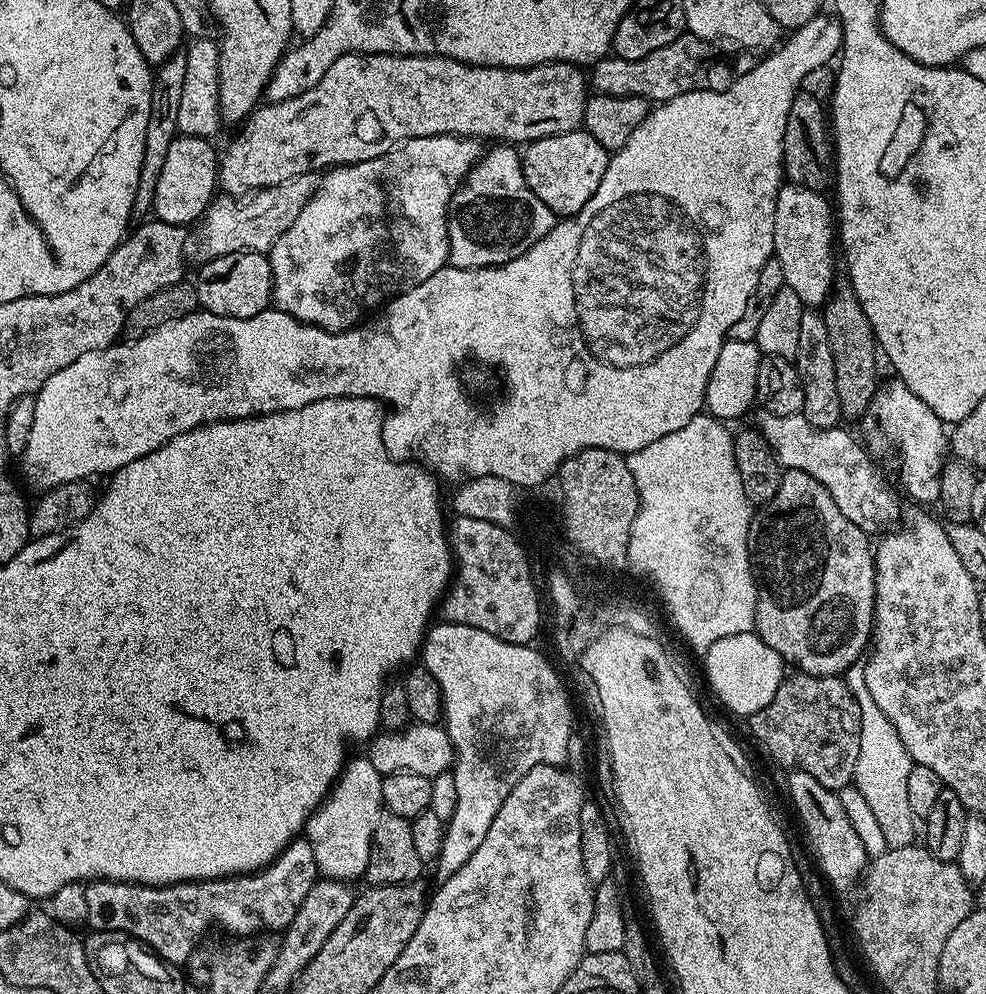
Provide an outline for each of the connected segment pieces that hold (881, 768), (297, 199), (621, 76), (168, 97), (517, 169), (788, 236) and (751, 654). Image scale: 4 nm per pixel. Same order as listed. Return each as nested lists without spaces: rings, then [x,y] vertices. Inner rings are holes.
[[[863,667],[849,668],[846,683],[860,707],[860,749],[854,788],[860,791],[865,806],[872,811],[872,816],[884,835],[885,845],[888,848],[904,848],[918,836],[917,817],[910,810],[910,802],[906,802],[906,778],[910,778],[912,759],[906,746],[902,746],[902,738],[898,738],[898,730],[894,730],[890,718],[886,718],[886,714],[878,710],[874,698],[870,698]]]
[[[307,172],[293,180],[282,182],[277,188],[259,189],[247,198],[237,199],[227,194],[217,195],[195,225],[196,233],[193,231],[184,244],[185,257],[189,261],[203,262],[235,252],[267,254],[281,234],[290,230],[294,218],[298,218],[302,206],[306,206],[317,183],[317,177]]]
[[[685,34],[674,38],[670,46],[654,50],[654,54],[648,54],[646,58],[626,60],[607,56],[593,65],[590,84],[597,93],[607,96],[642,96],[652,102],[678,98],[678,94],[689,91],[690,86],[703,85],[700,83],[712,64],[712,48],[709,41]]]
[[[180,50],[155,69],[150,98],[150,122],[146,122],[146,150],[142,154],[142,170],[138,178],[138,190],[134,194],[133,217],[144,218],[152,212],[154,186],[158,186],[158,174],[162,174],[166,150],[170,150],[170,142],[174,142],[178,135],[178,101],[182,98],[182,81],[185,76],[186,58]]]
[[[492,146],[472,165],[448,207],[448,259],[454,268],[489,268],[505,264],[530,250],[558,222],[526,186],[524,166],[517,149]]]
[[[784,182],[778,190],[774,210],[774,258],[782,266],[785,285],[794,290],[794,294],[798,294],[804,305],[812,310],[819,309],[824,304],[838,280],[834,208],[829,197],[828,200],[826,197],[827,195],[809,188]]]
[[[755,631],[718,638],[718,642],[711,644],[703,656],[704,676],[713,694],[736,716],[751,718],[755,712],[762,710],[762,706],[767,706],[770,698],[778,694],[778,686],[786,678],[784,659],[766,646]]]

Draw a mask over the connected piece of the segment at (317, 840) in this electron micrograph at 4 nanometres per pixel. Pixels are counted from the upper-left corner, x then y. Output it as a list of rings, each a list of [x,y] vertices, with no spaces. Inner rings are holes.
[[[367,758],[349,759],[340,769],[340,776],[332,785],[331,792],[312,813],[306,825],[306,839],[314,850],[317,873],[323,879],[356,882],[356,879],[359,881],[363,877],[366,866],[370,862],[370,842],[374,834],[374,826],[378,822],[380,813],[384,811],[384,803],[382,802],[383,781],[384,777],[380,775],[380,772],[374,770],[374,762],[370,762]]]

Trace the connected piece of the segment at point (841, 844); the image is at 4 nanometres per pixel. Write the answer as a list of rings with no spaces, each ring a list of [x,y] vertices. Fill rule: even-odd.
[[[792,770],[787,773],[787,776],[788,796],[796,803],[800,824],[804,827],[805,834],[808,835],[807,847],[823,879],[840,892],[846,891],[847,888],[854,887],[855,889],[861,883],[866,871],[870,852],[864,849],[864,844],[860,841],[860,836],[856,833],[856,828],[852,825],[852,820],[848,817],[843,802],[836,797],[839,795],[833,789],[822,786],[822,782],[810,778],[810,774],[805,772]]]

